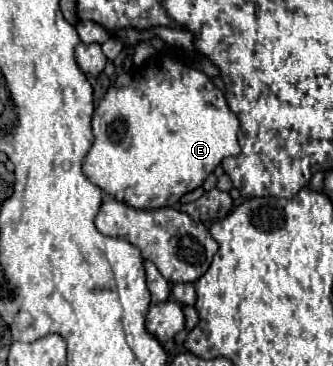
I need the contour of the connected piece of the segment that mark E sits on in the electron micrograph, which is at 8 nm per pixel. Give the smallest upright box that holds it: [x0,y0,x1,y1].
[83,59,241,209]

